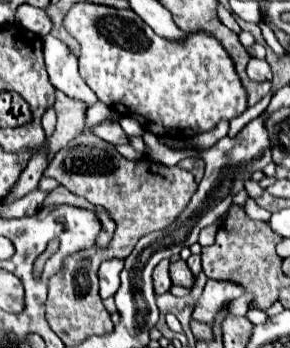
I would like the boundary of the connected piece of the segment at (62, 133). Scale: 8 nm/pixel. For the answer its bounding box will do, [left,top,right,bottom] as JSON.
[44,89,86,155]

